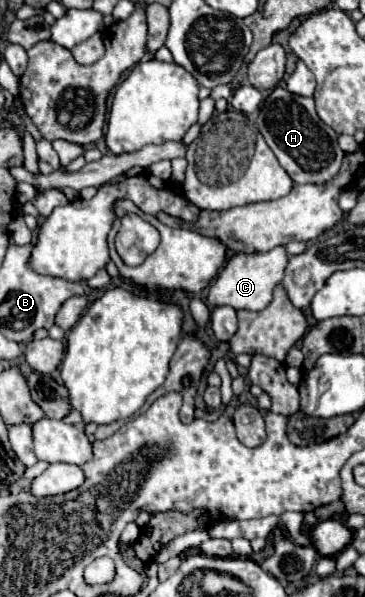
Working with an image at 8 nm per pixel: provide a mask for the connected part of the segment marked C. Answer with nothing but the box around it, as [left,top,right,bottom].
[207,246,287,312]

